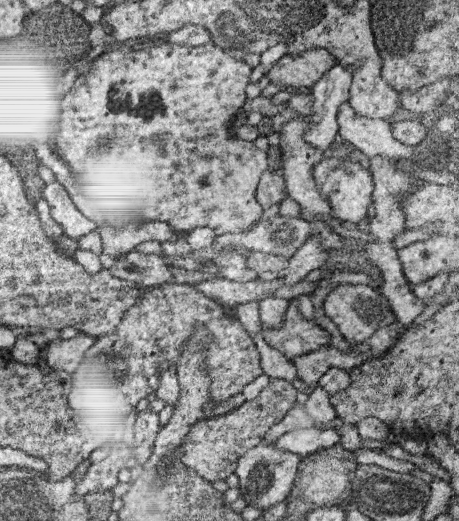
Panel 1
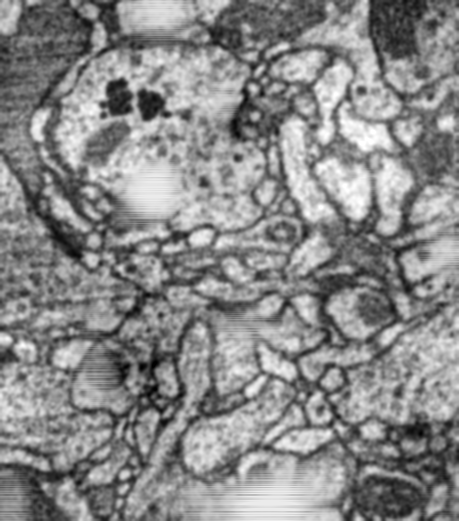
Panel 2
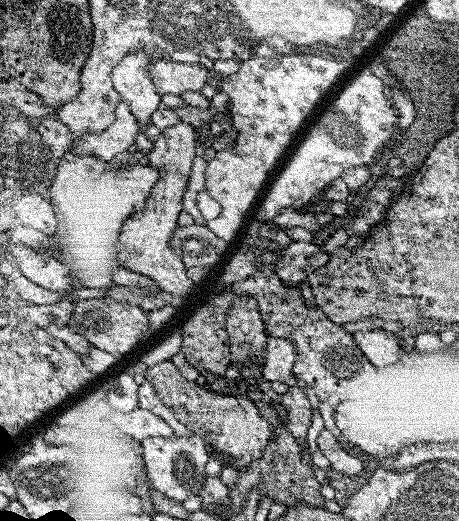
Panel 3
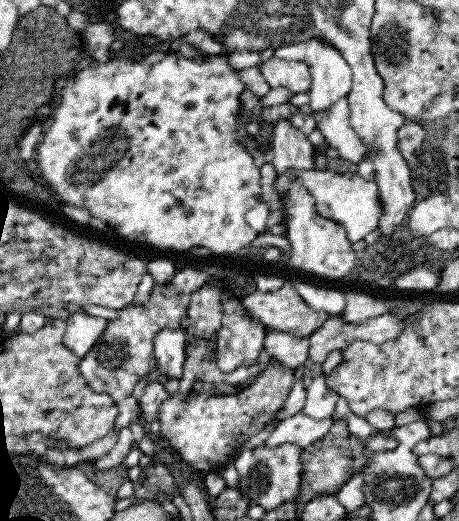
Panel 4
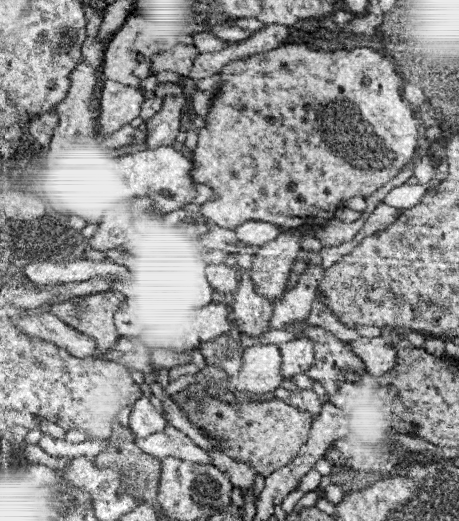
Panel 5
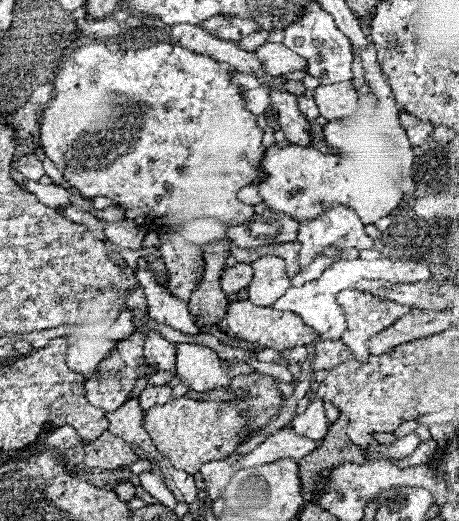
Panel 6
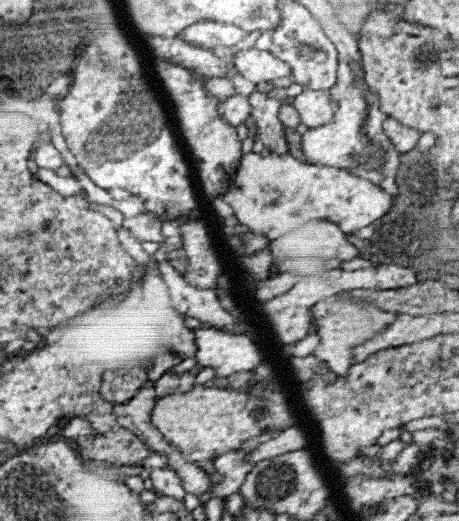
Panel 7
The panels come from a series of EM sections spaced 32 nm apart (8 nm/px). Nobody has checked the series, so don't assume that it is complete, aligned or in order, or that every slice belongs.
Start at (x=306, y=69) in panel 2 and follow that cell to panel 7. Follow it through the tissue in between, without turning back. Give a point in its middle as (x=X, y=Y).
(x=258, y=66)

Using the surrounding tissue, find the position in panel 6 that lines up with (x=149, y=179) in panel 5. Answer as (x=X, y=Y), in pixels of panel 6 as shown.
(x=309, y=179)

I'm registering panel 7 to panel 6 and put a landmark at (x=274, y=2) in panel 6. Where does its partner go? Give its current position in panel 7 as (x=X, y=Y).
(x=259, y=9)

